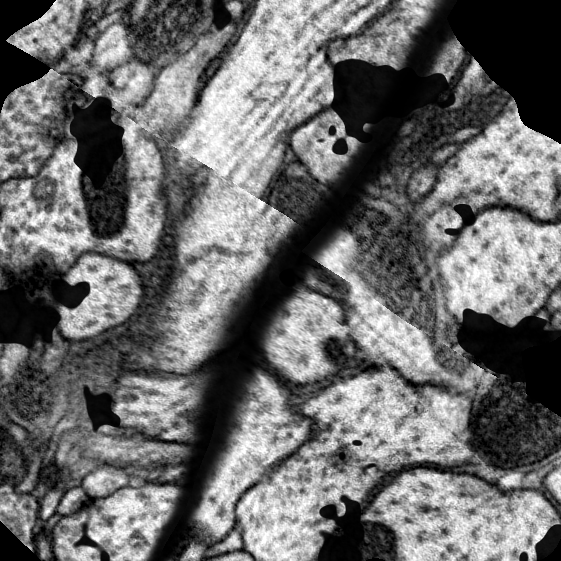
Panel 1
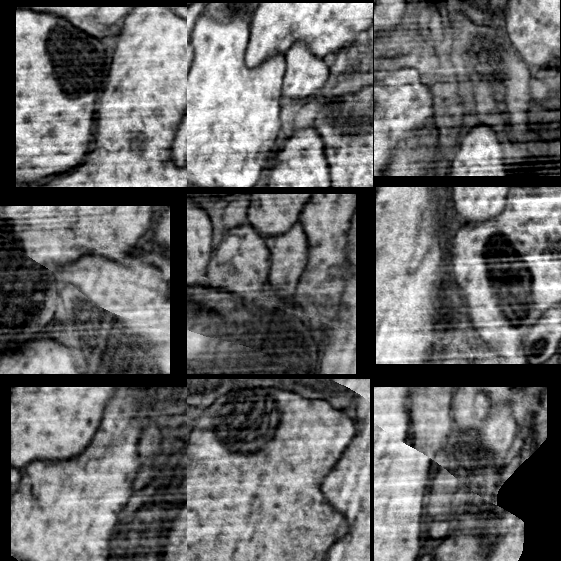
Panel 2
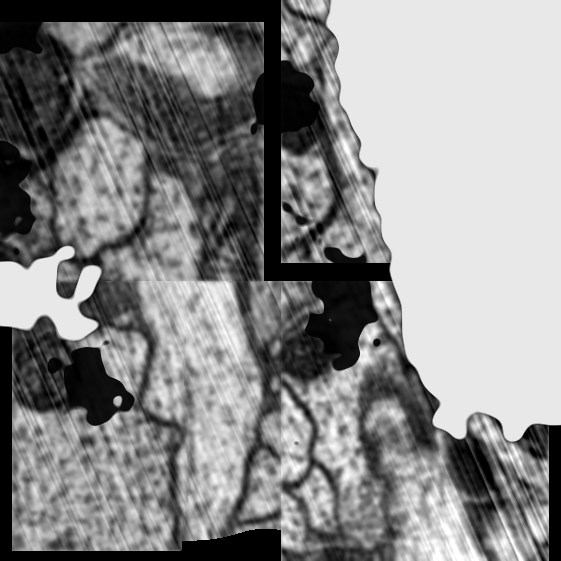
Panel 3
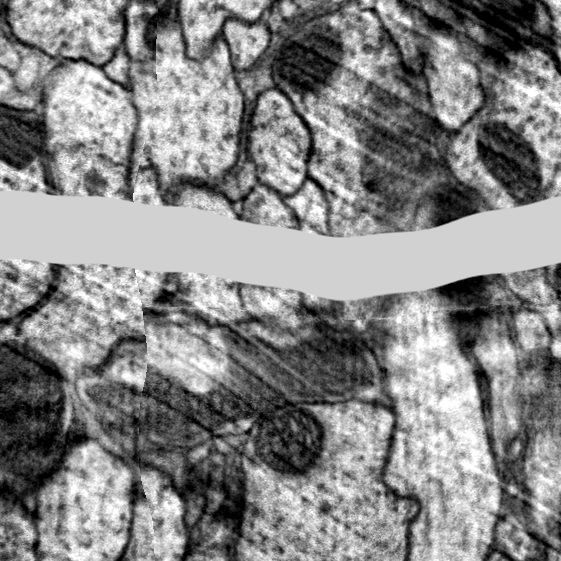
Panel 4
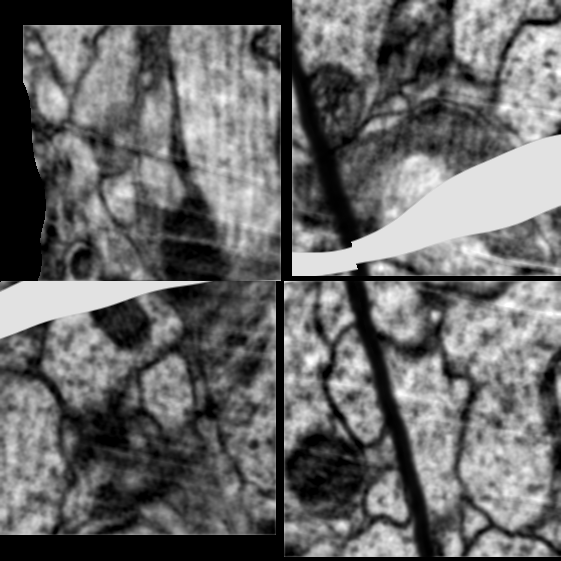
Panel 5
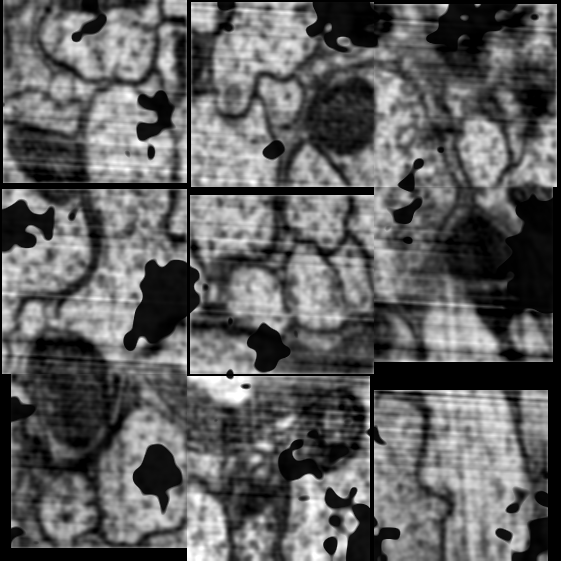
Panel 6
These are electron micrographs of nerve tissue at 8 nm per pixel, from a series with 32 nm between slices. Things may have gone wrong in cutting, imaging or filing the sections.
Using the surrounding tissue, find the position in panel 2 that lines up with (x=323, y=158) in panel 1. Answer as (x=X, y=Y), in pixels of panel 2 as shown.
(x=321, y=422)

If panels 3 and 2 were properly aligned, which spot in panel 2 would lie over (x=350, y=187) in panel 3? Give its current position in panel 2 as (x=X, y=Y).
(x=103, y=150)

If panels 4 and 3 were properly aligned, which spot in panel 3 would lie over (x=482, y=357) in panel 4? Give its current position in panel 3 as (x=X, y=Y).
(x=496, y=550)

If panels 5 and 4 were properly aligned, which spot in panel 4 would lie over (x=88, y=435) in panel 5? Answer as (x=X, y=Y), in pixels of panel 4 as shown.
(x=524, y=30)

